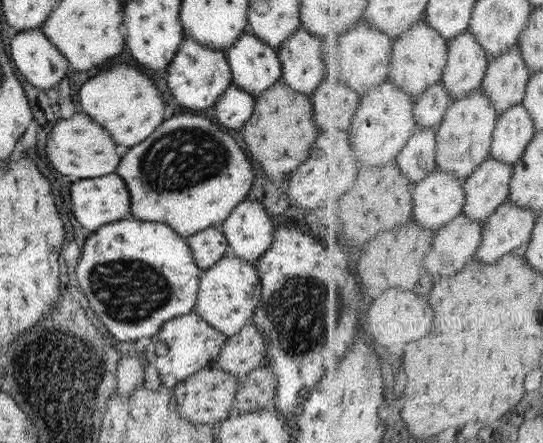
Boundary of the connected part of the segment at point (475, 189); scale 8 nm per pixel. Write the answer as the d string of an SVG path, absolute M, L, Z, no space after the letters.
M490 156L464 181L466 204L463 214L484 224L506 201L511 198L511 180L514 166Z

